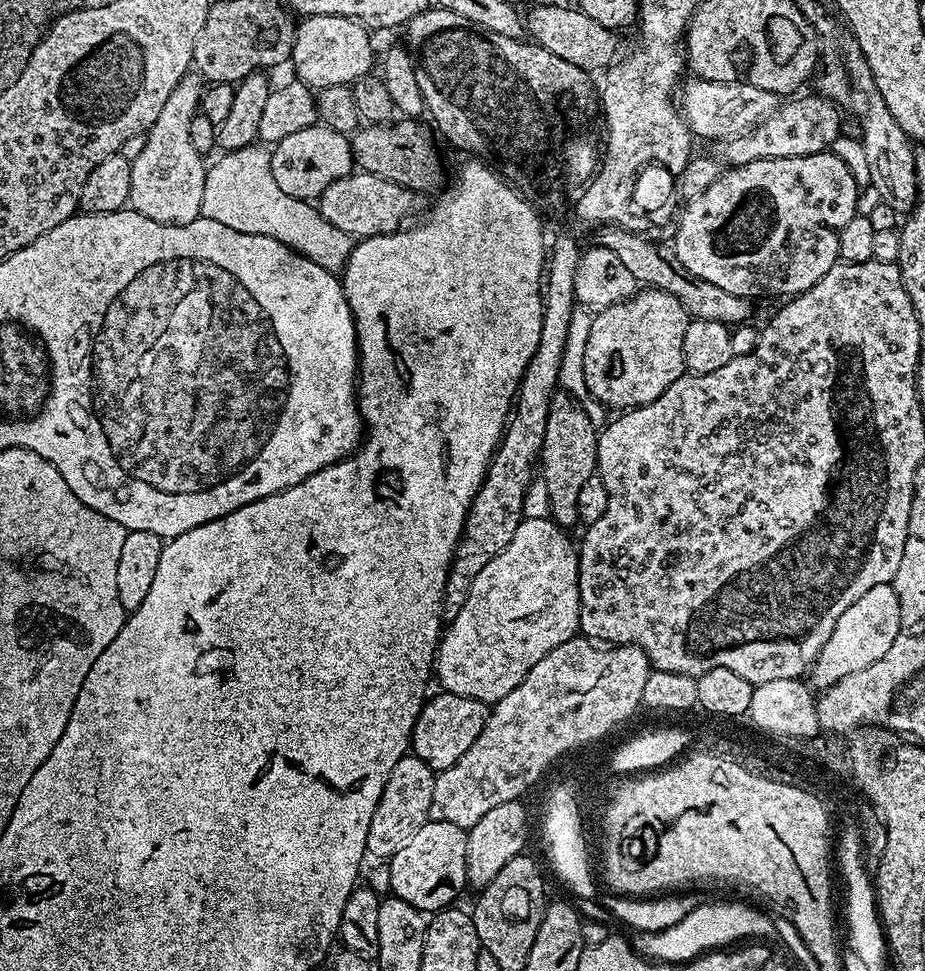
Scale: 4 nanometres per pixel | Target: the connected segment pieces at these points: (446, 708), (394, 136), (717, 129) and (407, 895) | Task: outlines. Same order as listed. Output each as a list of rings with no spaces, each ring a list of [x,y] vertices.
[[[441,691],[439,695],[433,700],[431,697],[418,714],[410,745],[411,755],[422,758],[422,762],[426,762],[426,766],[430,766],[430,770],[437,774],[454,766],[458,758],[462,758],[462,754],[466,754],[470,746],[474,746],[474,738],[482,734],[482,726],[486,726],[490,711],[489,705],[480,700],[462,698],[445,691]]]
[[[408,122],[401,132],[390,128],[391,126],[373,123],[357,128],[350,136],[355,167],[361,172],[369,172],[378,178],[400,184],[416,194],[426,191],[427,188],[438,187],[444,180],[444,172],[440,169],[436,144],[432,141],[433,129],[427,123],[416,123],[420,122]]]
[[[693,79],[684,90],[680,112],[691,127],[693,135],[727,140],[747,134],[750,129],[769,117],[773,93],[760,90],[740,81],[716,83],[713,80]]]
[[[429,819],[428,823],[390,857],[388,884],[391,895],[410,902],[419,912],[435,914],[455,905],[463,888],[469,887],[466,878],[466,838],[465,829],[445,820]]]

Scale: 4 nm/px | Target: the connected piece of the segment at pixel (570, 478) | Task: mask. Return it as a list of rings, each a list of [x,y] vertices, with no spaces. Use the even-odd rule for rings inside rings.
[[[557,390],[552,395],[549,414],[546,418],[546,438],[540,447],[538,472],[546,486],[548,495],[548,510],[551,519],[561,528],[571,529],[572,523],[577,523],[576,507],[578,493],[586,478],[597,475],[596,470],[596,437],[597,425],[592,425],[588,412],[579,404],[577,397],[567,390]]]

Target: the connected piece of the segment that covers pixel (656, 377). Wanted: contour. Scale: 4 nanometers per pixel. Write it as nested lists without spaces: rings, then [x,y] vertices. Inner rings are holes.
[[[645,287],[631,300],[623,300],[609,308],[601,308],[593,315],[590,338],[586,338],[586,358],[582,366],[586,374],[585,389],[600,404],[615,410],[640,408],[654,402],[679,376],[685,375],[682,338],[689,322],[688,311],[671,291]]]

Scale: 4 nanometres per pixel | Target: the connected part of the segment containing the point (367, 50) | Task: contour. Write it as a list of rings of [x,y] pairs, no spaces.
[[[306,16],[297,23],[296,37],[292,43],[290,64],[296,67],[295,79],[301,84],[307,84],[313,90],[339,84],[351,85],[361,76],[369,75],[372,68],[372,44],[368,41],[369,29],[359,20],[351,20],[345,16]]]

